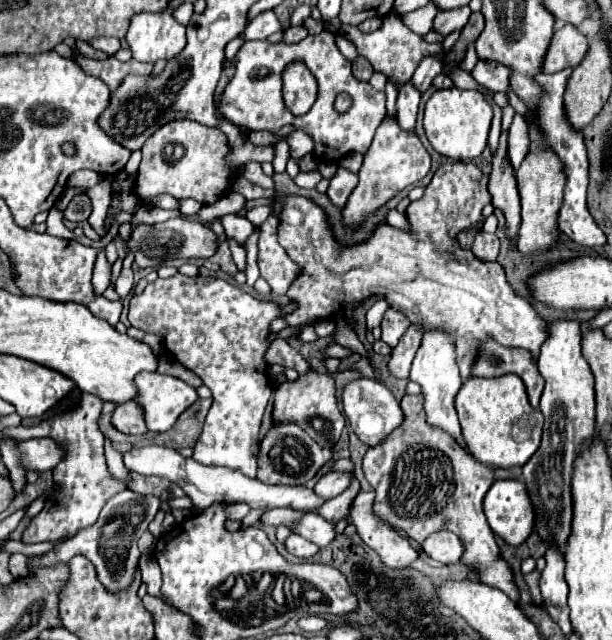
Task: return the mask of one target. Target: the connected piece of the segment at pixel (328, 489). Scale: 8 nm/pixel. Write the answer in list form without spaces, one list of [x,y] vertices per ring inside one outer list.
[[[326,473],[314,485],[314,493],[324,501],[340,495],[350,485],[350,473]]]

